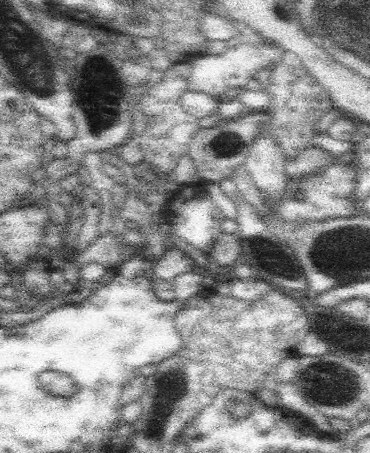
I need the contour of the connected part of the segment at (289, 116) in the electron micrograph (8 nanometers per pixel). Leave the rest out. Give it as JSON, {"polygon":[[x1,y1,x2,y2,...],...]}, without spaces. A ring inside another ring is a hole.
{"polygon":[[292,51,284,52,282,60,272,69,266,89,272,98,272,120,269,126,272,136,282,146,282,152,288,160,298,160,301,152,312,147,312,140,317,134,316,124,334,107,332,99]]}

